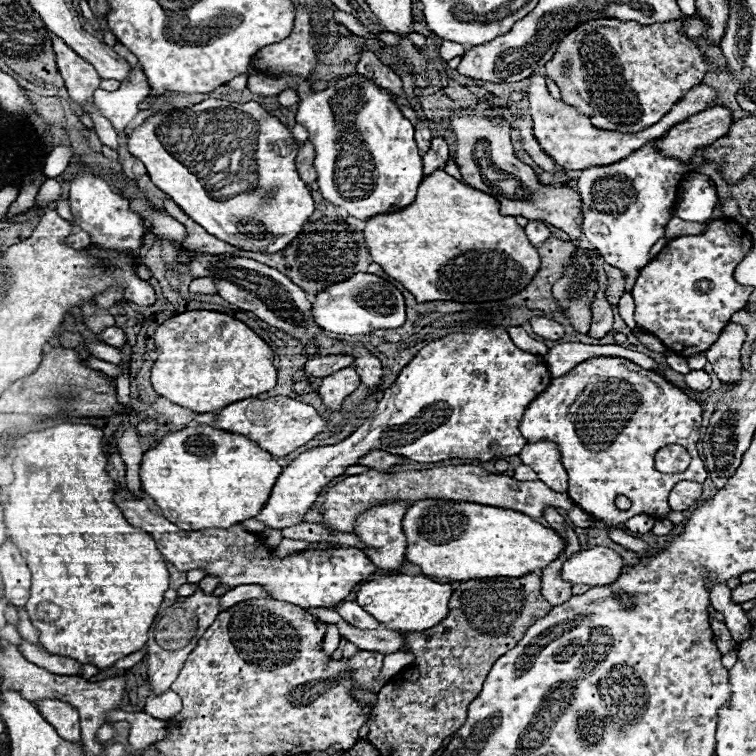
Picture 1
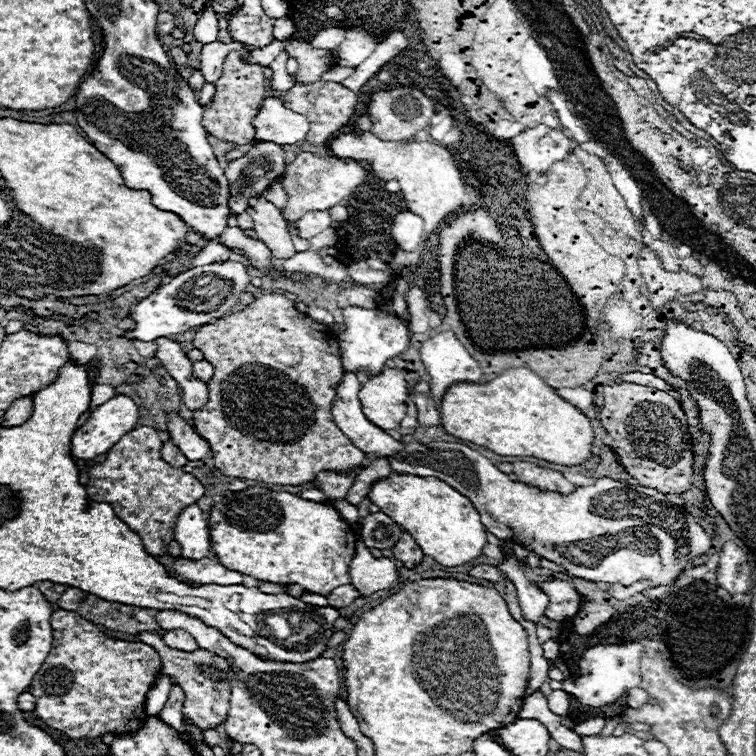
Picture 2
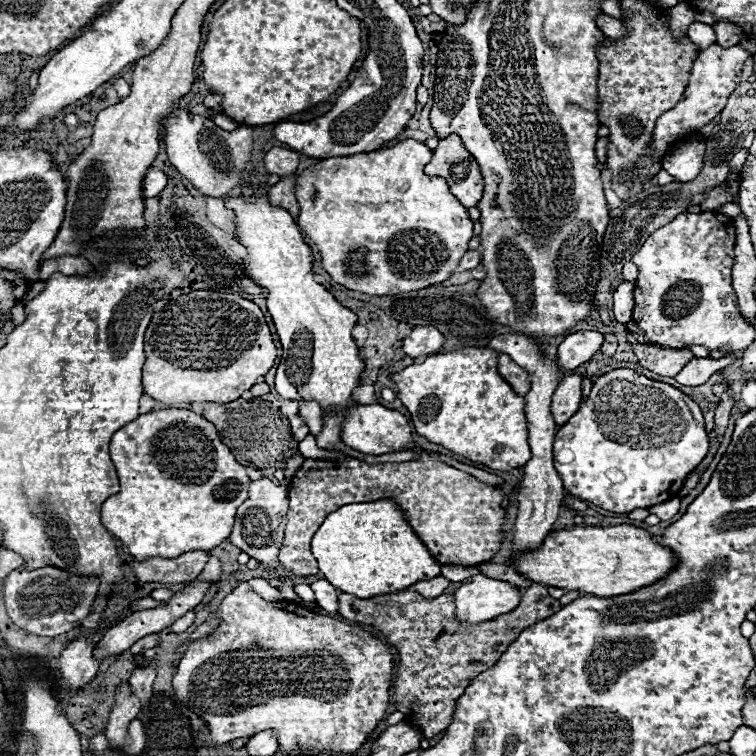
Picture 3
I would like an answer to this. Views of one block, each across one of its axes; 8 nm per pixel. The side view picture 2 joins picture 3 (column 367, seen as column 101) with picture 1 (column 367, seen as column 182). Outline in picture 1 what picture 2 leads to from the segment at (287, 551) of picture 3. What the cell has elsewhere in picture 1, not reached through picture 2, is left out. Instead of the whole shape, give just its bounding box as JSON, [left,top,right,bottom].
[324,466,574,532]

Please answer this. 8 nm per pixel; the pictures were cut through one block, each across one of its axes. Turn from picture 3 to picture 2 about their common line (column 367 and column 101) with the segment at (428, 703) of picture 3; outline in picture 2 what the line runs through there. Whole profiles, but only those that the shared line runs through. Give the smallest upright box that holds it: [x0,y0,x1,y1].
[56,586,164,636]

